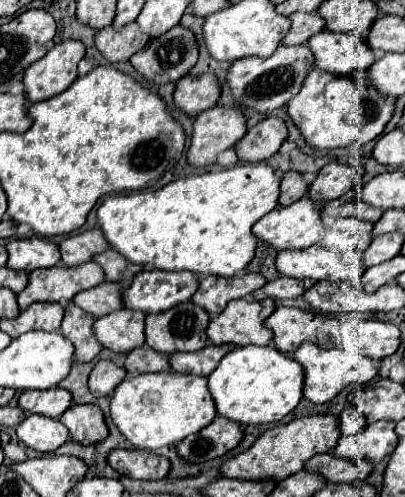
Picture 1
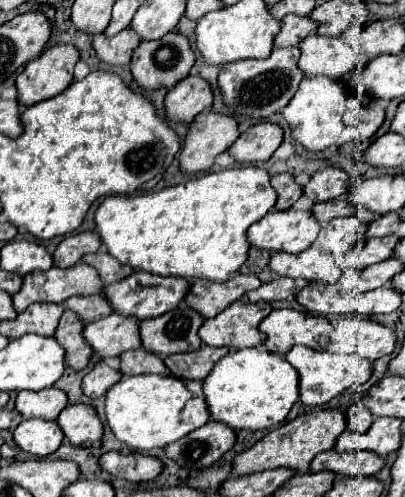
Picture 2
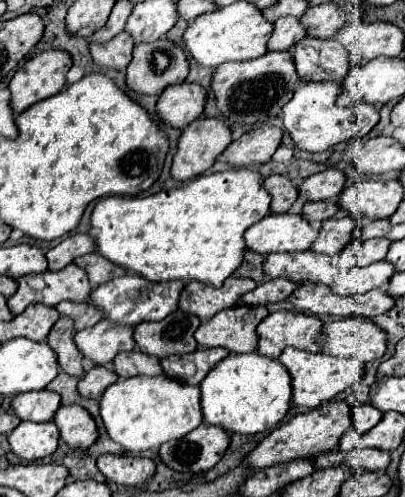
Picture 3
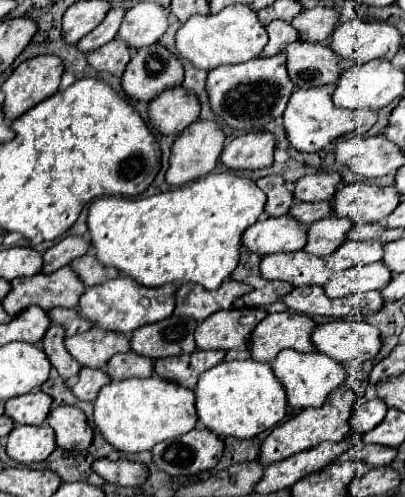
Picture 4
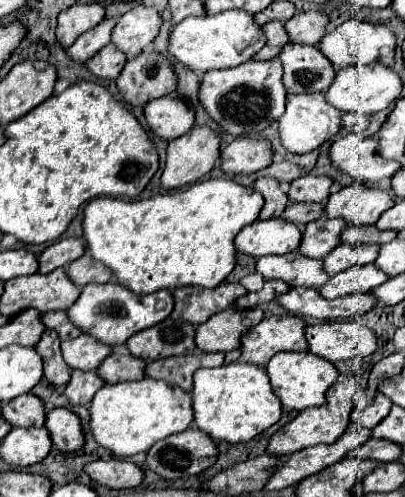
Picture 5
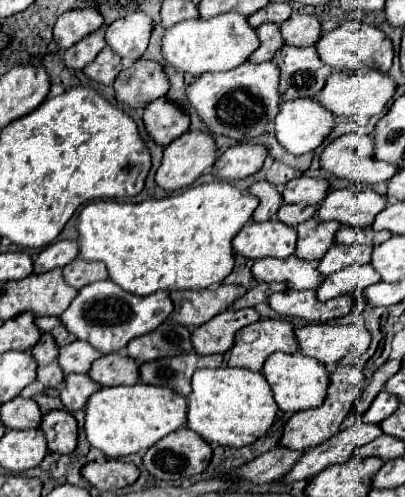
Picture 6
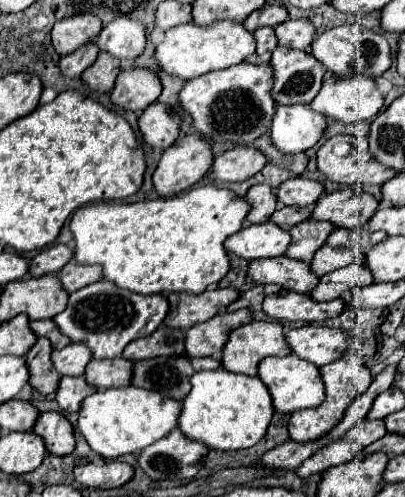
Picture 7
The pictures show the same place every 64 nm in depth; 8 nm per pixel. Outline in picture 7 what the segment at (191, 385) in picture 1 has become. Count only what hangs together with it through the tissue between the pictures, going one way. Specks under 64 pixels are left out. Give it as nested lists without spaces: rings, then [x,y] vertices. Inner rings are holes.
[[[136,386],[98,390],[82,402],[78,412],[78,430],[86,438],[88,446],[106,460],[114,460],[124,454],[136,454],[176,428],[180,402],[162,398],[164,396],[158,392],[148,392]]]

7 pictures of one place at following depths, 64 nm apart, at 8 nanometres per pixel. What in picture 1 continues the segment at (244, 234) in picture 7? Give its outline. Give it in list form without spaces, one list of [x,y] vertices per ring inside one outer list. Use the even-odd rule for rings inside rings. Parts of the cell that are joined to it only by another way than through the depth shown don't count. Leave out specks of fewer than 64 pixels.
[[[304,196],[292,206],[274,208],[254,224],[252,232],[276,250],[302,250],[316,244],[324,228],[320,208]]]

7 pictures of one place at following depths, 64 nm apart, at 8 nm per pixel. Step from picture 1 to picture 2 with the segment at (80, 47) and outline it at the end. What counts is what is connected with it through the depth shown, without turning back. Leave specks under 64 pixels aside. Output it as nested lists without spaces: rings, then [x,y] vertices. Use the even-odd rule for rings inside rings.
[[[70,44],[52,46],[30,60],[16,78],[18,104],[26,108],[60,94],[72,82],[76,62],[78,50]]]

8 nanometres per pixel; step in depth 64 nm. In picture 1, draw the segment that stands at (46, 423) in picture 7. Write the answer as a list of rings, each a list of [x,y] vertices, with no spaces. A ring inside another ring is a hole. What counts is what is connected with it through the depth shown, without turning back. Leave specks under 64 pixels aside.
[[[74,404],[62,416],[60,422],[68,428],[70,440],[90,446],[98,444],[108,436],[108,428],[104,416],[94,404]]]

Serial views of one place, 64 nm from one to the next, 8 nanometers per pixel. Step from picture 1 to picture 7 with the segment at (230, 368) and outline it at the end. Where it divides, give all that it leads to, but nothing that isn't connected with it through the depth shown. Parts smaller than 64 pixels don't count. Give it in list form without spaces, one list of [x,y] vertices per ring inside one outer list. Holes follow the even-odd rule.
[[[218,368],[196,372],[190,382],[192,390],[182,402],[182,412],[178,416],[178,430],[188,440],[214,450],[240,450],[254,446],[266,434],[274,408],[268,388],[258,376],[244,376]]]

